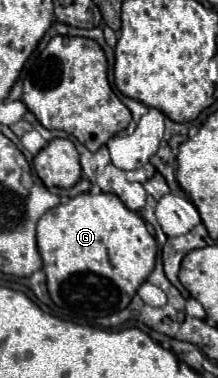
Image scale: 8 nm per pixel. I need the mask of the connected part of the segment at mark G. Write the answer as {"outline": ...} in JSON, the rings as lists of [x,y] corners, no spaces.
{"outline":[[[79,194],[67,204],[59,204],[45,212],[37,222],[37,248],[43,258],[43,270],[47,276],[47,290],[51,300],[59,308],[71,308],[83,312],[87,318],[109,316],[123,310],[137,288],[147,280],[155,266],[157,244],[149,234],[145,220],[129,210],[115,194]]]}

